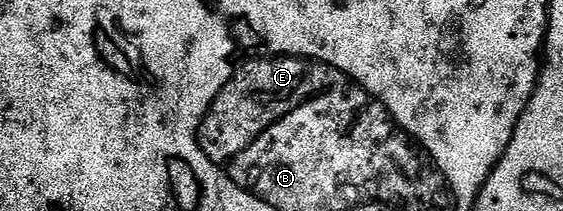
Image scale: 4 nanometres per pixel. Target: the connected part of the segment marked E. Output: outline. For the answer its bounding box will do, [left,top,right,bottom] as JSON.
[191,50,349,164]

